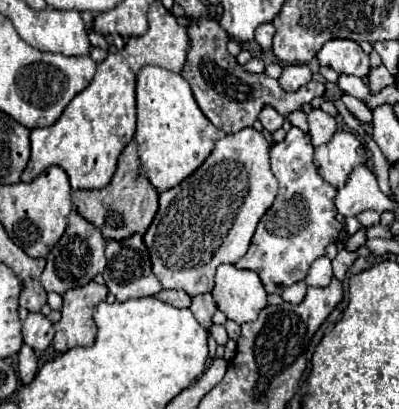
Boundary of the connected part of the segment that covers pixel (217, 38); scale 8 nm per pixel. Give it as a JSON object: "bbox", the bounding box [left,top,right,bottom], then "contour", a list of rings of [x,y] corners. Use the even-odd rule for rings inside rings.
{"bbox":[182,17,326,133],"contour":[[[190,17],[192,25],[188,27],[188,35],[192,37],[192,47],[188,51],[188,61],[184,65],[182,77],[190,83],[194,91],[194,99],[202,113],[224,133],[238,133],[244,127],[250,127],[264,105],[272,105],[280,115],[288,115],[302,107],[304,103],[310,103],[316,97],[322,97],[326,91],[326,85],[320,81],[310,81],[304,87],[300,87],[294,93],[282,91],[276,79],[266,77],[264,73],[254,75],[248,73],[236,57],[232,57],[226,49],[228,33],[214,21],[214,19],[194,19]]]}

